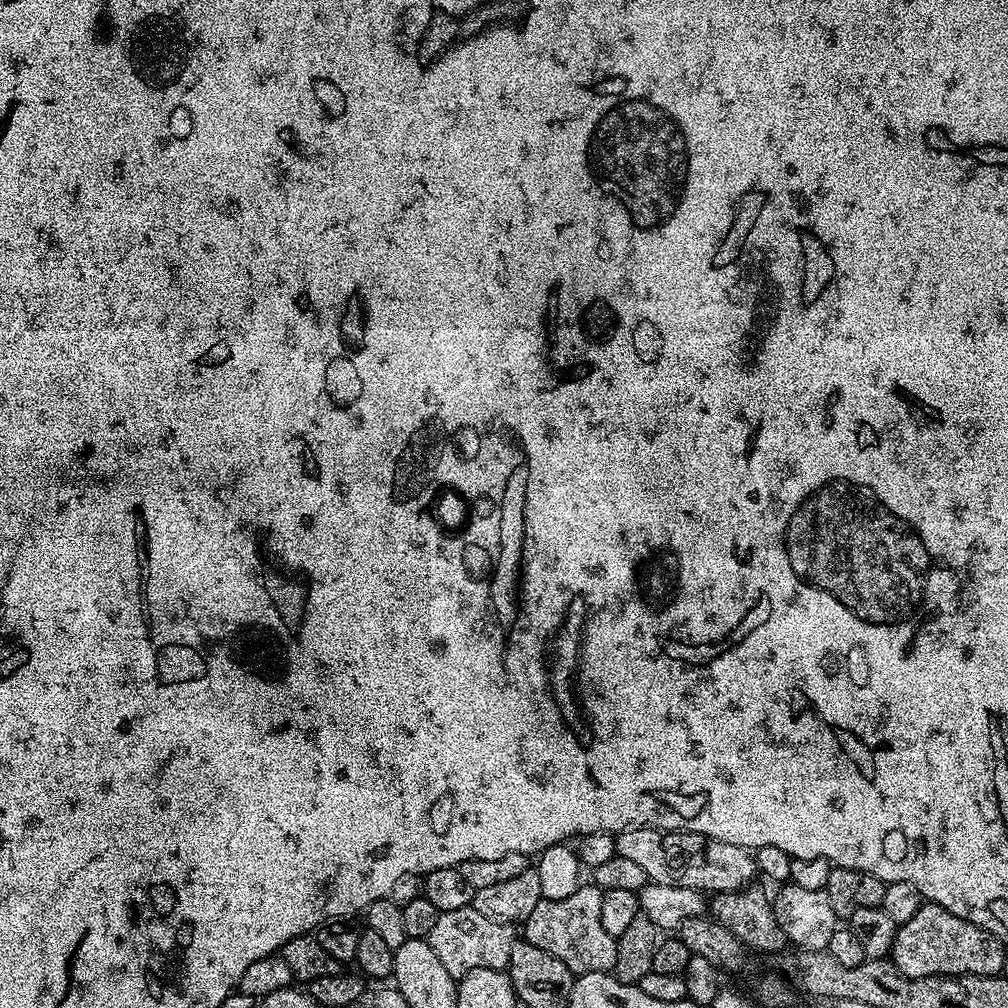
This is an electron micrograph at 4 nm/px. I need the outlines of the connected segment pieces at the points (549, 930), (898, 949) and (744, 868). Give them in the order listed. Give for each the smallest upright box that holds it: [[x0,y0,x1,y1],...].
[[522,882,616,976],[890,903,1006,978],[615,828,758,894]]

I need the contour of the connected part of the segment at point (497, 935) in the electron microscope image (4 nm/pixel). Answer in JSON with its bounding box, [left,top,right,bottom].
[426,906,518,978]

